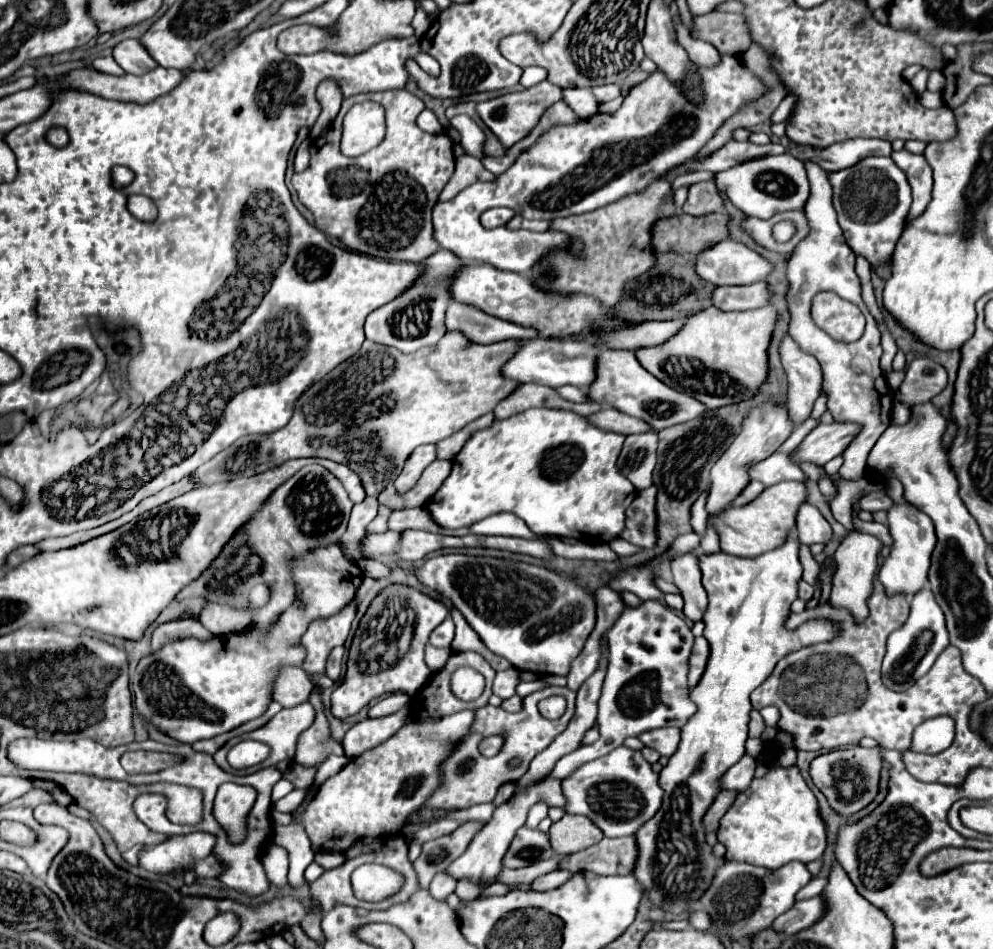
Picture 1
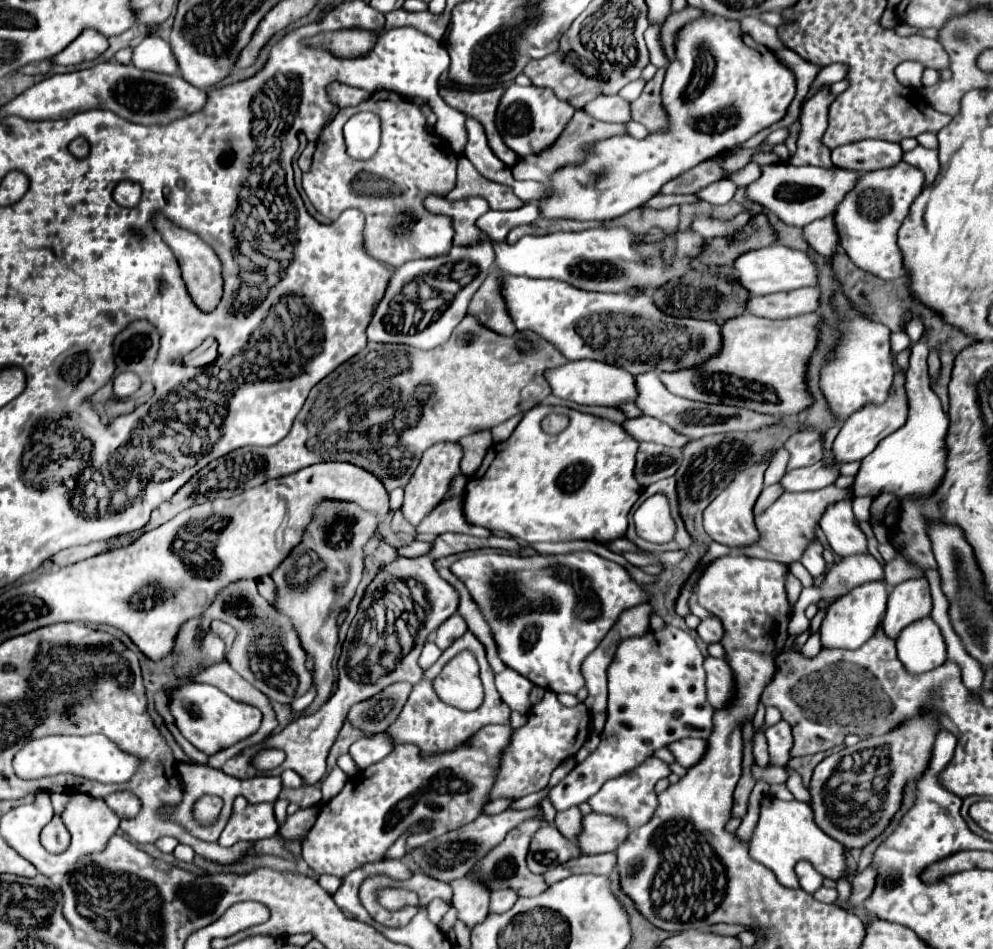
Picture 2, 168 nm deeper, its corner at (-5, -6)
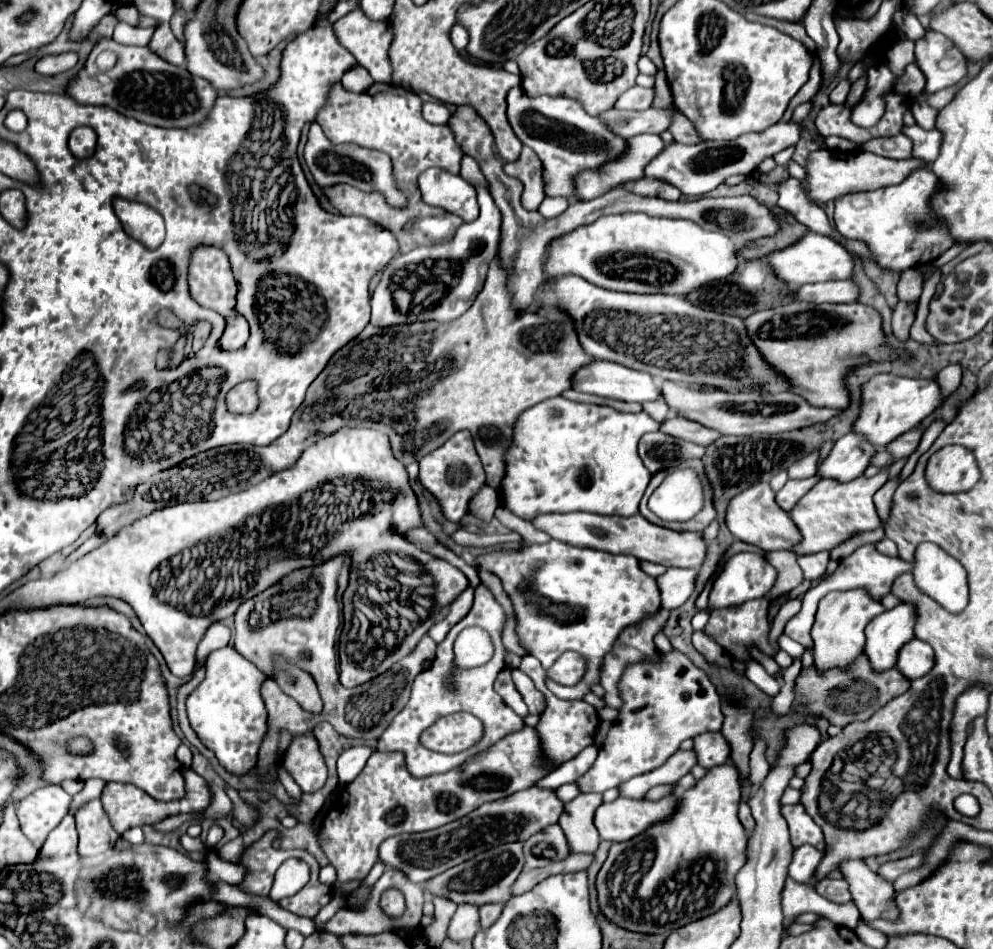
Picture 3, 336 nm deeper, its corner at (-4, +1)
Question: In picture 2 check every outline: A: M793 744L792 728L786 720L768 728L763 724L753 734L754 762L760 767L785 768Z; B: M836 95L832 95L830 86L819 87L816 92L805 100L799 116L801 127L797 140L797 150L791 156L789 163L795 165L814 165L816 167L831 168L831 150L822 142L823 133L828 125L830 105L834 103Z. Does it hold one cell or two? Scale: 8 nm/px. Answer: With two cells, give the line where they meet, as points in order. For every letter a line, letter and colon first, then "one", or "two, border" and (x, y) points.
A: two, border (766, 727), (764, 736), (769, 757), (767, 765)
B: one

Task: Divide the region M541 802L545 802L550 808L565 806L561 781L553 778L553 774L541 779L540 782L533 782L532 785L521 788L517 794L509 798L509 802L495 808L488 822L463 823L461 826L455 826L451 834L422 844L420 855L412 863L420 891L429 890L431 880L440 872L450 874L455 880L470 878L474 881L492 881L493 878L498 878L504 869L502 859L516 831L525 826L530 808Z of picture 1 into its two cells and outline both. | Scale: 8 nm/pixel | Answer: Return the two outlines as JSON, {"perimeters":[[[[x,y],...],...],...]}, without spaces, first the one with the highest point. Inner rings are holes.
{"perimeters":[[[[553,774],[541,779],[540,782],[533,782],[532,785],[521,788],[517,794],[509,798],[509,802],[496,807],[491,819],[485,822],[484,827],[474,835],[466,851],[454,859],[449,867],[446,867],[446,874],[450,874],[455,880],[470,878],[474,881],[492,881],[493,878],[498,878],[501,870],[504,869],[502,859],[505,852],[508,851],[516,831],[525,826],[530,808],[541,802],[545,802],[550,808],[563,808],[565,806],[566,801],[562,792],[561,781],[553,778]]],[[[478,822],[463,823],[455,826],[451,834],[422,844],[420,855],[412,863],[420,891],[429,890],[435,874],[446,872],[446,867],[466,851],[469,842],[482,827],[484,824]]]]}

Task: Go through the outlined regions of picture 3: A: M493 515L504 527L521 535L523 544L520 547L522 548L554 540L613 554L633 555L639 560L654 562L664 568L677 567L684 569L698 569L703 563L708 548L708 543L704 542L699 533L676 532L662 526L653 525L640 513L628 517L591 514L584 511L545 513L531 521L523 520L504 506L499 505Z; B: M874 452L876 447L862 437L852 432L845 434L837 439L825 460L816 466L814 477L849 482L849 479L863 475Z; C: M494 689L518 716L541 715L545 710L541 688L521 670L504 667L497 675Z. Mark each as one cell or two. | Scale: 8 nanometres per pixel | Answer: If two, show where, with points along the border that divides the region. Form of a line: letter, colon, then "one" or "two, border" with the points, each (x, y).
A: two, border (532, 521), (534, 525), (552, 539)
B: one
C: two, border (512, 669), (512, 682), (527, 707), (528, 713)

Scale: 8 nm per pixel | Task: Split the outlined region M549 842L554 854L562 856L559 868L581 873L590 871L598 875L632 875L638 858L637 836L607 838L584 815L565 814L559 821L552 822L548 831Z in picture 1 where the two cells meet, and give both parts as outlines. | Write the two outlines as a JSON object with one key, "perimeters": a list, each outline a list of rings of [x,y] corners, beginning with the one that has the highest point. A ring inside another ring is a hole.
{"perimeters":[[[[565,814],[559,821],[552,822],[548,834],[554,854],[560,856],[577,853],[604,837],[589,817],[571,814]]],[[[637,836],[607,838],[593,846],[562,856],[559,868],[581,873],[590,871],[598,875],[632,875],[638,858]]]]}

